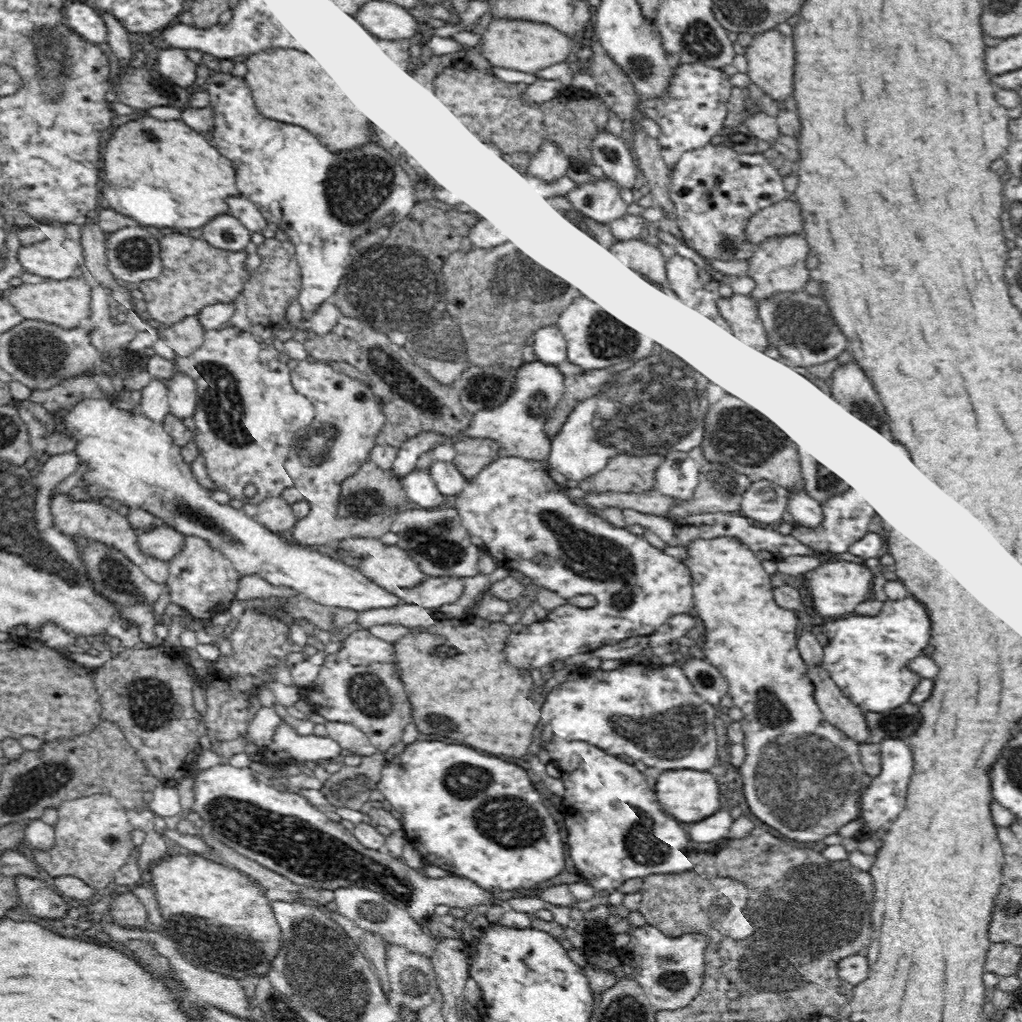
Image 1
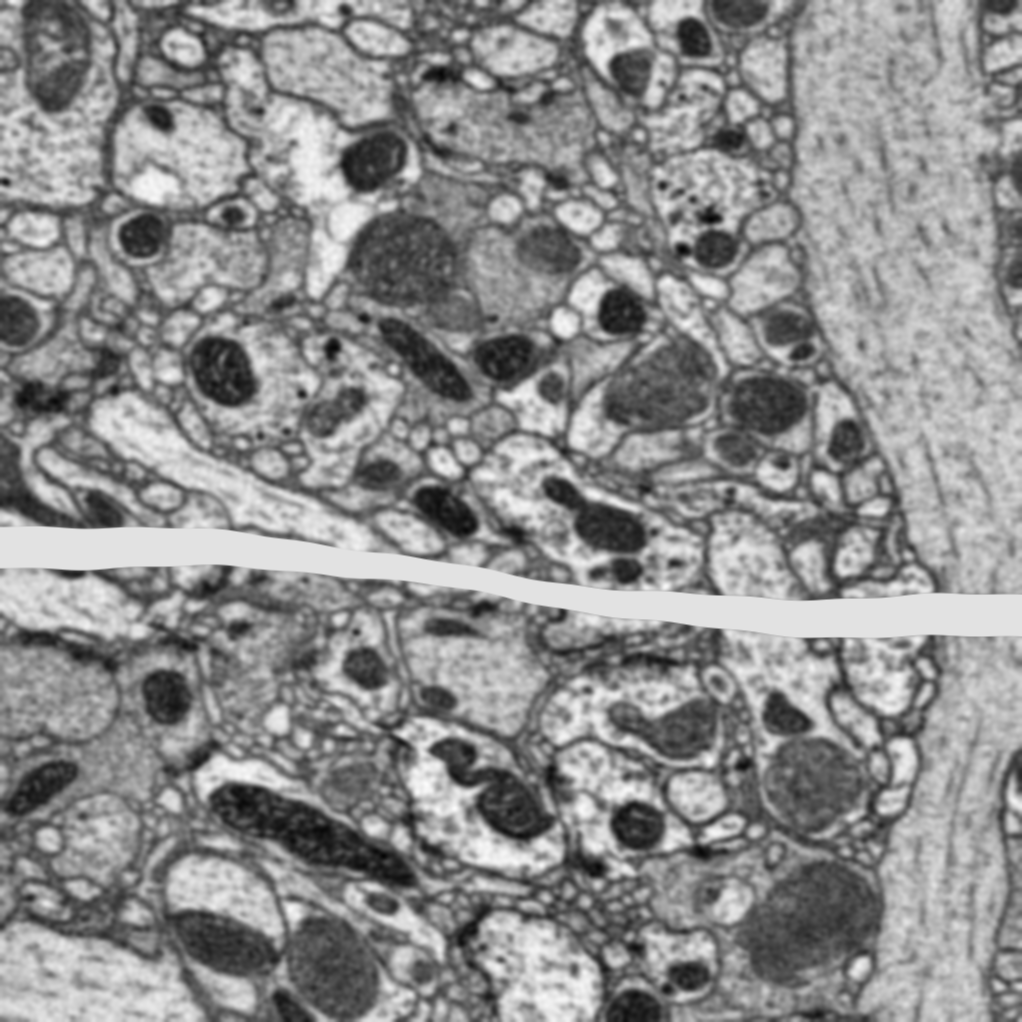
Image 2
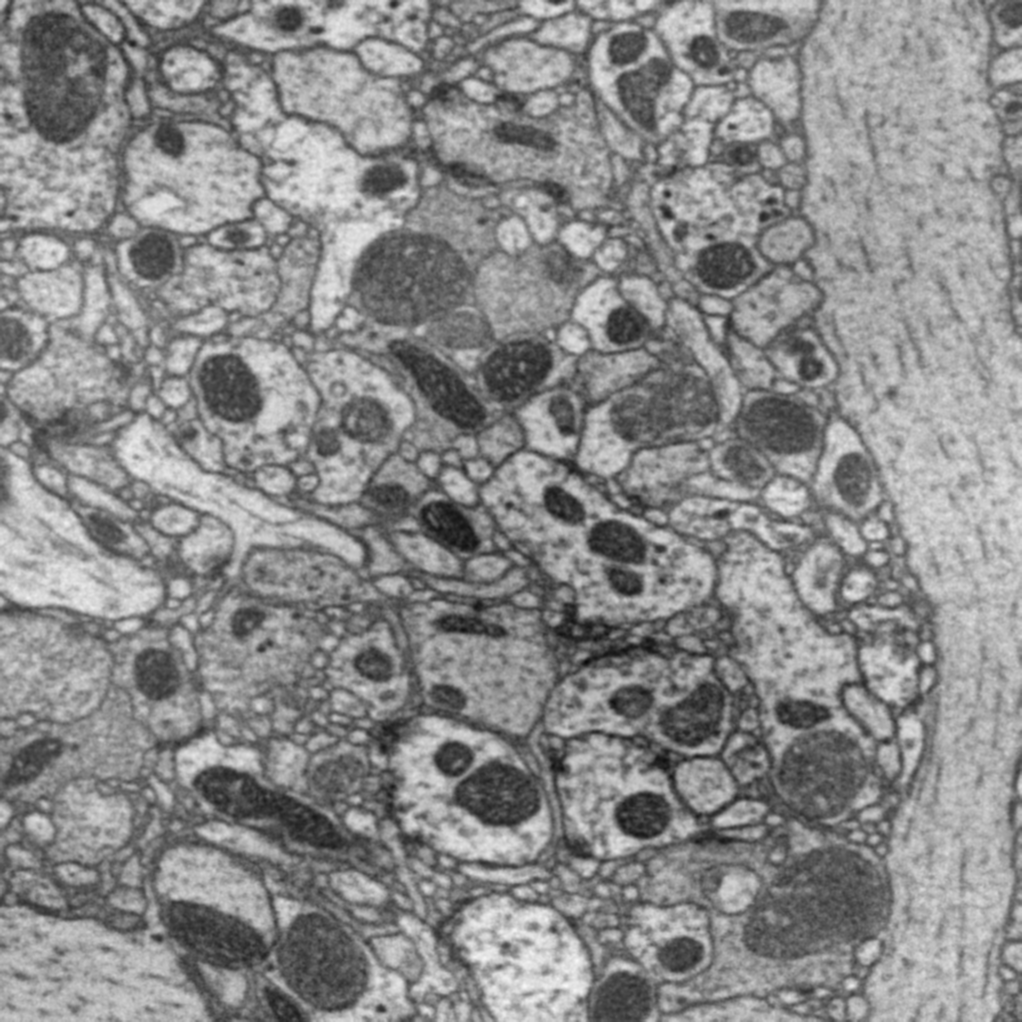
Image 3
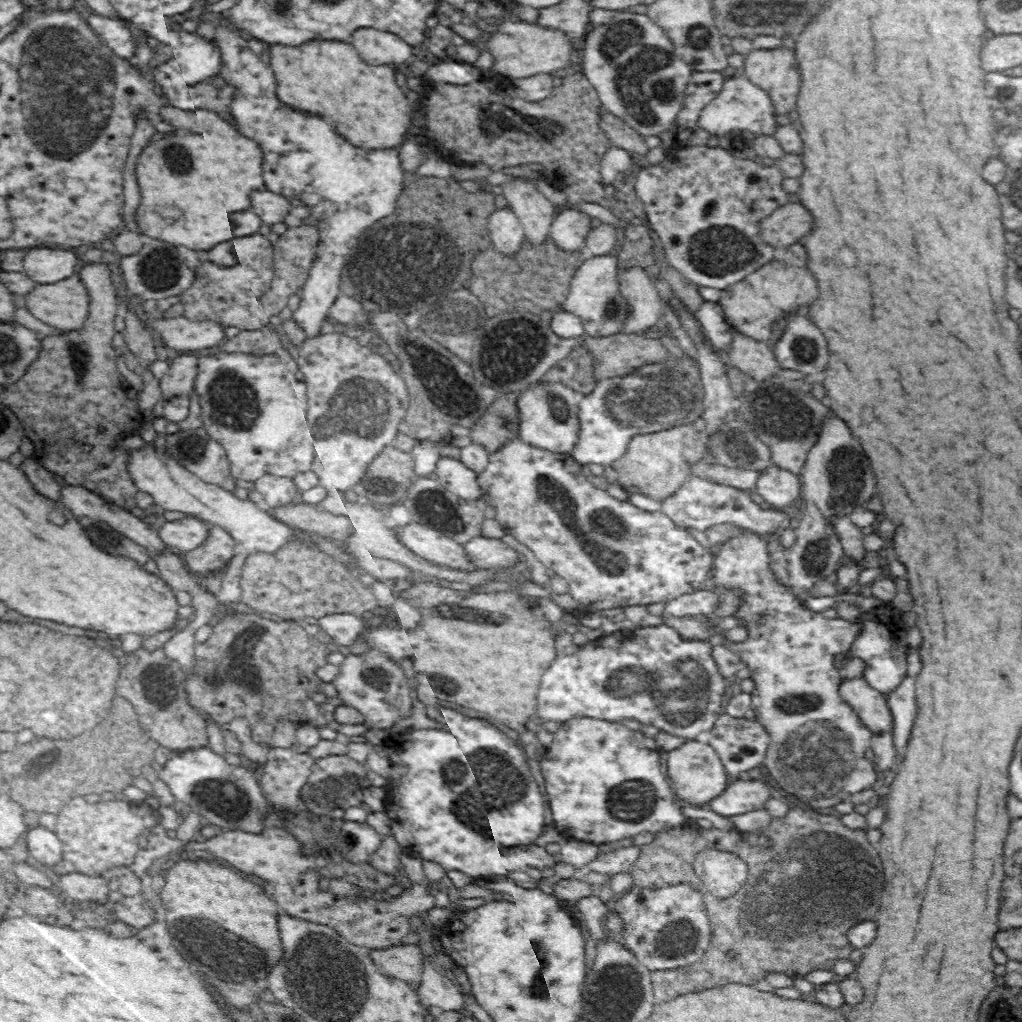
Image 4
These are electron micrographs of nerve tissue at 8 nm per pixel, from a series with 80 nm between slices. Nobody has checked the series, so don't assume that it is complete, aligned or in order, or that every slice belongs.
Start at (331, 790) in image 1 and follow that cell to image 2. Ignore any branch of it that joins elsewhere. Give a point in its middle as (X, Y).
(356, 776)

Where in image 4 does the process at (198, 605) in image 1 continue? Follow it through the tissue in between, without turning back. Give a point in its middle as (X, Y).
(216, 552)

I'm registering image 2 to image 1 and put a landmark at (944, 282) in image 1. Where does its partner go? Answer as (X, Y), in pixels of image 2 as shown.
(932, 282)

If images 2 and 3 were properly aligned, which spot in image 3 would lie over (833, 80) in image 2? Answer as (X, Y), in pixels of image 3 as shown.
(842, 94)

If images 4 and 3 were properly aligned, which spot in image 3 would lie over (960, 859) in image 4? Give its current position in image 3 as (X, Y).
(965, 872)

